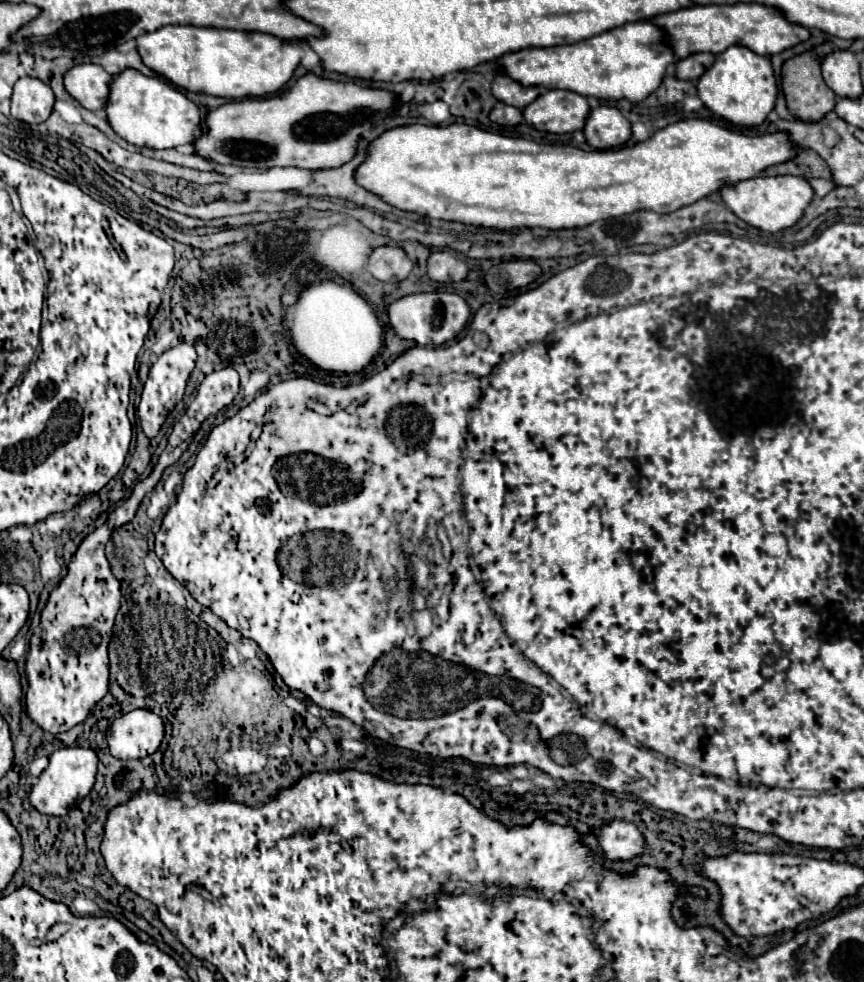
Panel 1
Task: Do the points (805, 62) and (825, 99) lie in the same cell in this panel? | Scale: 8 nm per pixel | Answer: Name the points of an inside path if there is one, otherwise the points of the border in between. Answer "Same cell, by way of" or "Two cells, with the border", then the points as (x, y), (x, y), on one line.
Same cell, by way of (817, 95)

